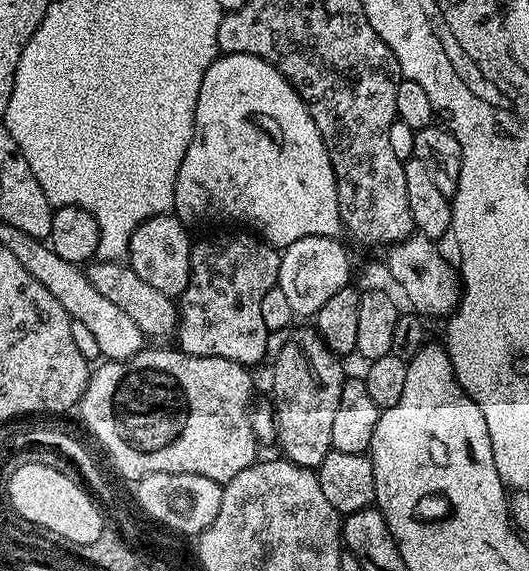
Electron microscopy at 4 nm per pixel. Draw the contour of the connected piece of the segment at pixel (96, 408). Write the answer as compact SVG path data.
M143 347L131 359L126 361L110 361L106 360L105 365L98 364L92 370L89 382L85 388L85 394L81 396L79 406L79 414L85 420L87 428L93 432L93 437L106 449L105 453L108 458L116 458L117 465L124 470L128 477L146 477L152 473L198 473L207 479L224 483L235 479L235 475L239 475L239 471L243 471L247 467L251 467L259 457L257 448L259 442L251 427L251 402L253 397L253 377L246 366L228 361L227 359L219 359L218 357L193 357L188 351L182 351L180 348L173 349L149 349Z

